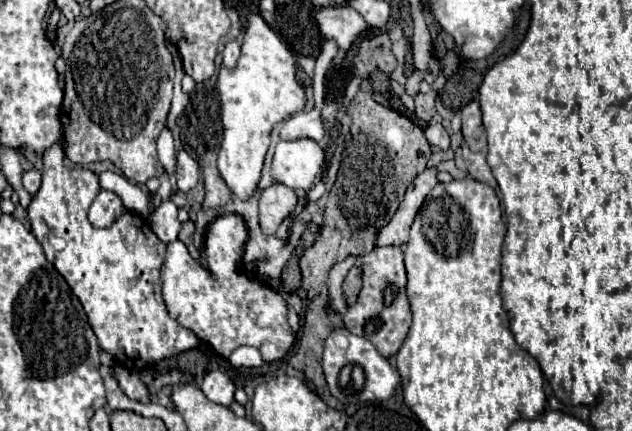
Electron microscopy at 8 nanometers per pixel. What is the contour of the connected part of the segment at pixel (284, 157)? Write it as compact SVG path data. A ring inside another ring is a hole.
M302 137L294 141L280 141L276 145L270 173L278 183L294 189L296 193L306 193L322 171L322 165L322 147L316 141Z

